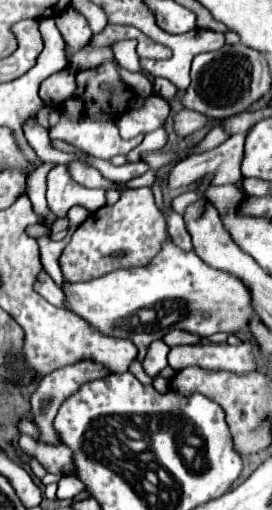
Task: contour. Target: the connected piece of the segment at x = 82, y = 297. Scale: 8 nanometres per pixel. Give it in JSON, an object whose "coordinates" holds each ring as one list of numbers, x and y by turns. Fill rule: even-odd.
{"coordinates":[[170,238,150,264,116,270,92,282,68,284,64,294,74,314,86,318,104,334,134,340,140,356,146,354,150,342,162,340,172,328,206,338,216,332,246,330,254,318,252,294,244,280,226,270,210,268,194,250,186,252]]}

